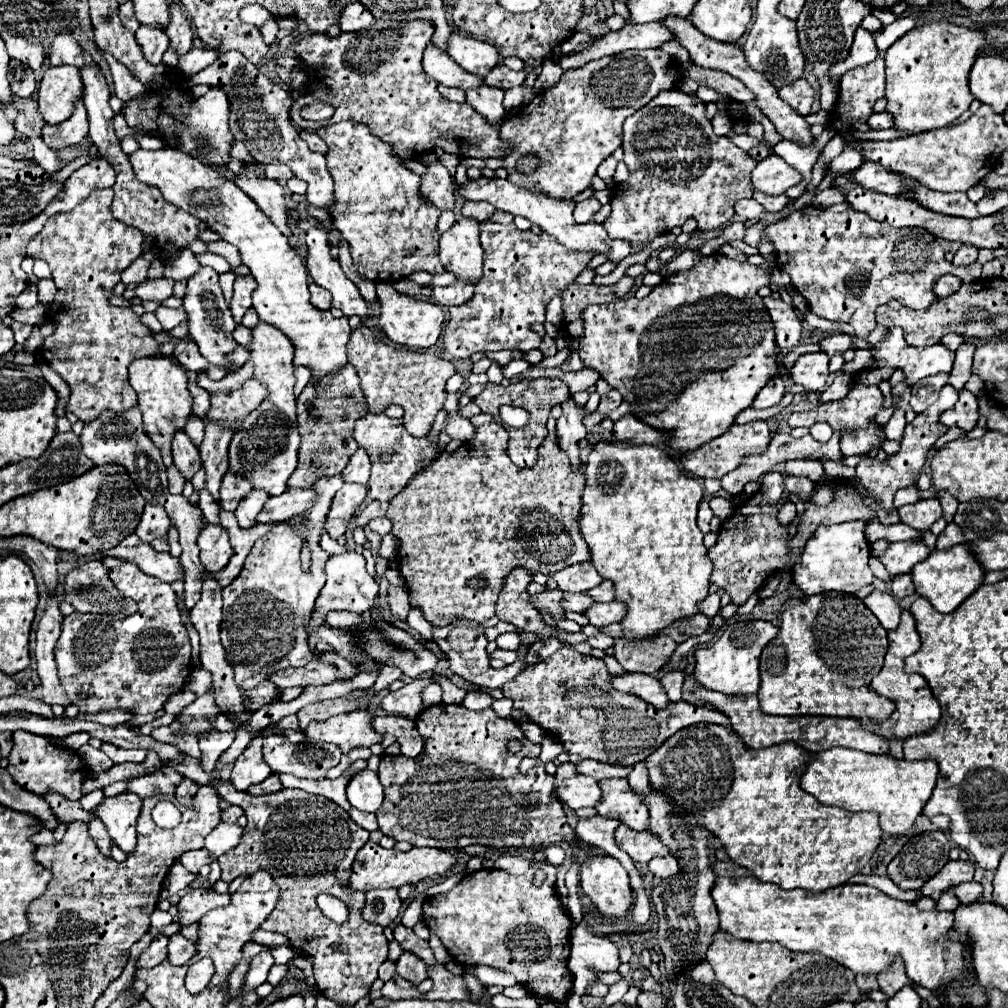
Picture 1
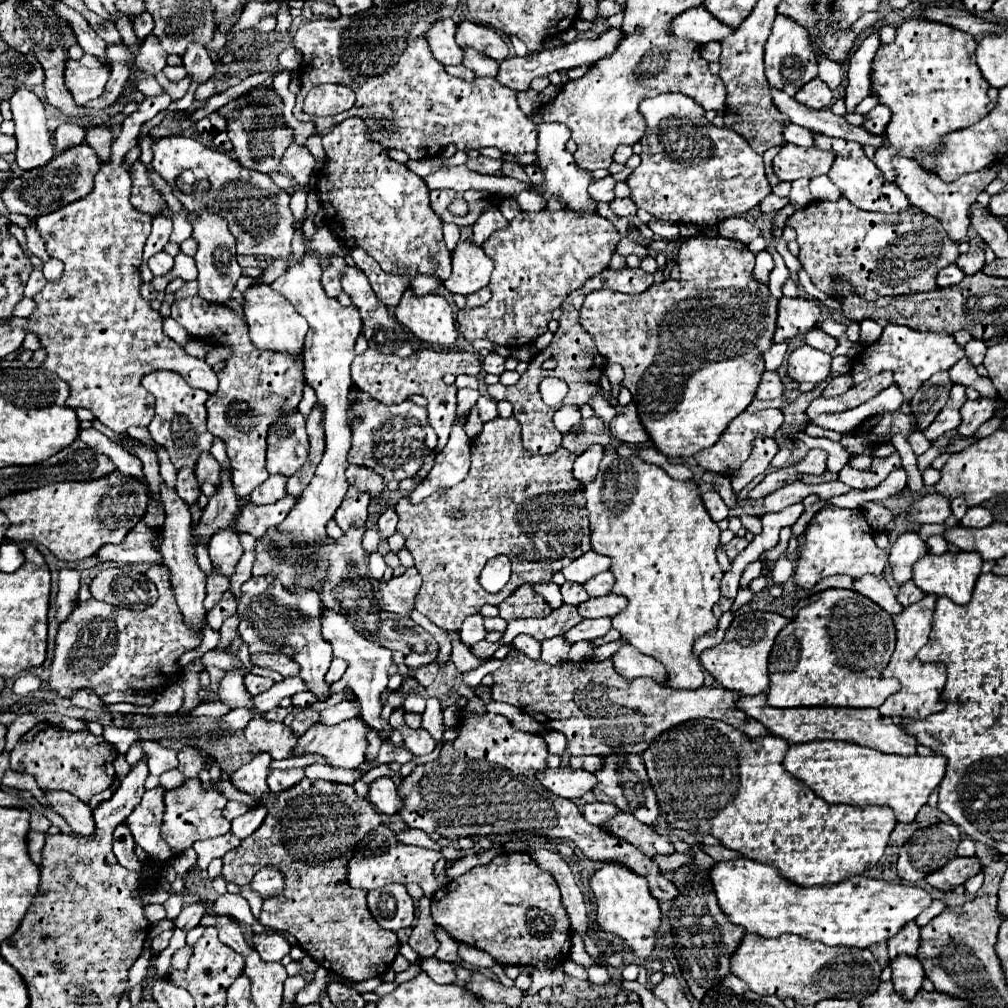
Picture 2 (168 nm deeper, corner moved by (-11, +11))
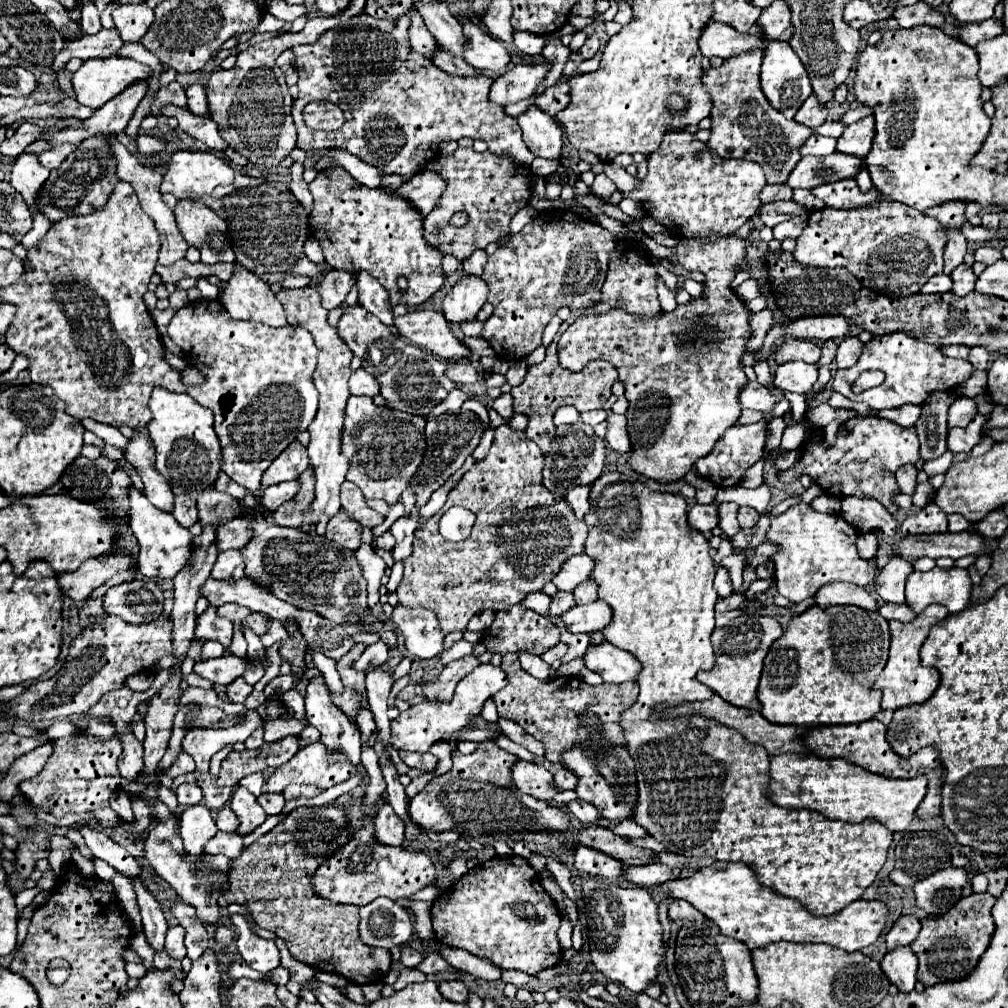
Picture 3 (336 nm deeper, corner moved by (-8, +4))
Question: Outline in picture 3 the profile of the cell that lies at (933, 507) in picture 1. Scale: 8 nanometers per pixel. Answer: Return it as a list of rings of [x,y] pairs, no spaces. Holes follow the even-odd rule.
[[[930,502],[918,514],[908,516],[900,526],[904,536],[908,536],[908,534],[940,534],[940,532],[946,532],[946,528],[948,528],[946,514],[934,502]]]

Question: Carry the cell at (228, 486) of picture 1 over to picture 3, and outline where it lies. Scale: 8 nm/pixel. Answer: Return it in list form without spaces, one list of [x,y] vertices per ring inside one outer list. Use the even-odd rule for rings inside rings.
[[[200,300],[180,308],[168,326],[168,336],[184,352],[186,364],[198,368],[206,378],[202,386],[188,386],[186,394],[214,412],[216,434],[224,450],[222,472],[246,490],[258,490],[266,468],[316,416],[318,392],[312,384],[316,346],[312,336],[298,326],[272,328],[234,320],[218,300]],[[262,410],[276,410],[276,422],[258,416]]]

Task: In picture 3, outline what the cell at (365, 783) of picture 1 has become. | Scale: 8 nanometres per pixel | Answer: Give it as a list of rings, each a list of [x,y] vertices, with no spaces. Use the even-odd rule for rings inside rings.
[[[384,804],[376,816],[374,836],[384,846],[402,846],[404,842],[404,822],[392,812],[390,804]]]

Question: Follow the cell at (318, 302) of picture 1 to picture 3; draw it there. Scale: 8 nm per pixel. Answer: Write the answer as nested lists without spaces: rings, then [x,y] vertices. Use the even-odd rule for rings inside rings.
[[[330,270],[320,286],[318,286],[318,292],[322,296],[322,306],[326,310],[332,310],[332,308],[338,308],[346,294],[350,292],[350,288],[356,284],[356,276],[354,274],[348,274],[348,272],[336,272],[336,270]]]

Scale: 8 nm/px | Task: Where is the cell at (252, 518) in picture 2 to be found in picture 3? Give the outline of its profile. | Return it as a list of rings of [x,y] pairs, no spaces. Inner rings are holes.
[[[240,516],[240,520],[230,520],[228,524],[220,524],[216,528],[216,546],[218,552],[224,550],[240,550],[248,544],[248,540],[252,538],[252,530],[248,528],[250,522],[254,522],[254,516]]]

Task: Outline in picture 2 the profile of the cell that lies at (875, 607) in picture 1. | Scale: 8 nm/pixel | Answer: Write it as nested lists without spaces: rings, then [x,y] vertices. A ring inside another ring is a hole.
[[[871,575],[871,577],[861,577],[861,579],[857,579],[853,591],[857,591],[857,593],[869,597],[869,599],[875,601],[877,605],[881,605],[889,615],[897,615],[897,613],[903,611],[901,603],[897,601],[893,589],[891,589],[889,583],[883,579],[883,575],[879,575],[879,577]]]

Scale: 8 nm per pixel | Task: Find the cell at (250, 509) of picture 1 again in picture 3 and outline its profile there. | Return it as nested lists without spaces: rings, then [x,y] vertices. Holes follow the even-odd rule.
[[[296,480],[268,486],[268,488],[262,490],[260,504],[262,504],[266,510],[276,510],[276,508],[282,506],[284,502],[292,500],[292,498],[298,494],[298,490],[300,490],[300,484],[298,484]]]

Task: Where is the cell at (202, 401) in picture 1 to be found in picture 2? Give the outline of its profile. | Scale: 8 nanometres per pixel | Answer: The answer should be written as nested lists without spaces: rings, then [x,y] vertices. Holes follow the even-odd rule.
[[[167,93],[145,97],[139,103],[139,109],[123,119],[121,133],[111,145],[109,161],[101,163],[101,169],[95,175],[93,191],[87,197],[73,201],[55,213],[47,213],[35,219],[37,231],[45,241],[47,253],[65,263],[65,273],[57,283],[47,283],[43,291],[39,291],[33,297],[37,307],[29,315],[31,323],[27,331],[35,333],[41,339],[41,345],[49,355],[43,365],[69,383],[71,395],[67,399],[67,407],[89,409],[105,427],[117,433],[125,433],[133,425],[147,427],[151,423],[151,417],[155,415],[155,398],[141,385],[143,373],[157,370],[179,371],[191,387],[203,389],[209,395],[213,395],[217,389],[215,371],[205,361],[187,355],[181,345],[167,337],[163,331],[163,317],[159,315],[159,311],[151,309],[149,301],[145,301],[139,295],[139,265],[143,261],[145,241],[151,233],[151,217],[139,213],[137,209],[131,209],[131,177],[123,165],[123,157],[131,147],[135,147],[141,125],[155,117],[159,111],[167,109],[169,105],[171,97]]]

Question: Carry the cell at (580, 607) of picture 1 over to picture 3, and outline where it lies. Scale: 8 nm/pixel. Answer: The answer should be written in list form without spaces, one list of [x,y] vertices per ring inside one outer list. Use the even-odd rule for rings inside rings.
[[[558,590],[554,596],[552,596],[552,602],[550,602],[550,616],[560,616],[562,612],[566,612],[568,608],[572,608],[576,602],[574,602],[574,596],[572,592],[562,592]]]

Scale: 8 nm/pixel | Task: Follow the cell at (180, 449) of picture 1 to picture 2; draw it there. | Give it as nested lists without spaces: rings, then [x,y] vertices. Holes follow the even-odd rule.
[[[201,453],[197,463],[195,463],[195,475],[197,481],[201,483],[201,491],[209,497],[211,493],[215,493],[215,485],[219,483],[219,471],[221,465],[215,461],[215,457],[211,453]]]

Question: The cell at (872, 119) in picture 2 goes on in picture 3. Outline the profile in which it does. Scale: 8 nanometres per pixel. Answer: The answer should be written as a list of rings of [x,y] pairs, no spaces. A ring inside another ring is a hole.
[[[872,116],[862,118],[860,122],[854,122],[850,126],[844,128],[842,136],[838,138],[838,152],[844,154],[854,154],[858,158],[866,158],[866,154],[870,152],[872,140],[874,140],[874,120]]]

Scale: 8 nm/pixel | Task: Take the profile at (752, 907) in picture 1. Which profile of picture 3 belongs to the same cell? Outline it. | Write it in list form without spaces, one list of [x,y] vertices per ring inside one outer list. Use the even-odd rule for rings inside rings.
[[[712,862],[710,866],[698,868],[690,878],[664,882],[660,888],[668,898],[690,902],[708,920],[712,920],[724,936],[746,944],[750,950],[786,940],[796,944],[824,942],[842,948],[844,952],[858,952],[878,940],[888,918],[888,908],[882,902],[866,900],[856,900],[830,918],[812,916],[804,912],[804,908],[800,908],[796,900],[776,896],[770,888],[756,884],[756,874],[740,862]]]

